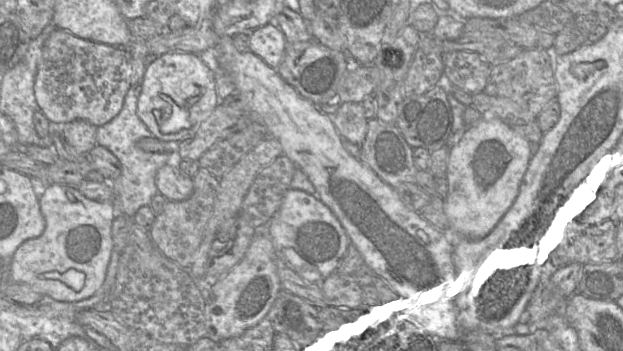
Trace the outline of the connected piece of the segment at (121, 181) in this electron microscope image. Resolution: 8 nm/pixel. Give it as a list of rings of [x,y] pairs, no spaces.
[[[149,58],[132,59],[130,87],[119,113],[96,129],[96,144],[108,149],[121,164],[120,176],[110,182],[114,192],[113,204],[118,213],[132,218],[142,206],[150,205],[152,198],[158,192],[155,181],[158,169],[168,163],[179,169],[179,162],[173,160],[173,154],[176,152],[145,152],[138,147],[141,138],[153,136],[137,115],[137,101],[148,60]]]

